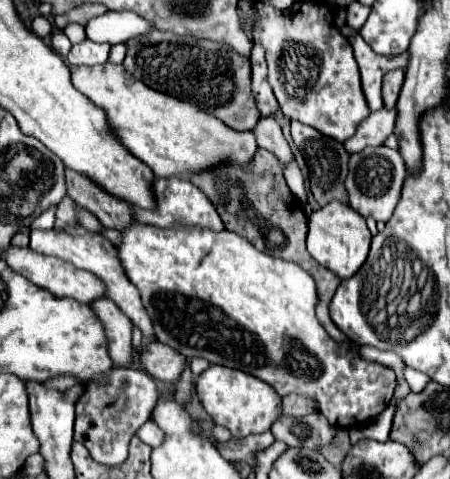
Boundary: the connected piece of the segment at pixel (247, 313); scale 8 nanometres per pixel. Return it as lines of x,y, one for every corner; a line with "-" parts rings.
132,223
122,231
118,259
126,277
138,287
142,305
154,323
154,337
186,359
204,357
210,363
250,373
276,389
280,397
298,393
318,403
318,411
338,429
348,429
380,415
396,389
392,369
364,361
354,343
336,343
314,315
318,303
314,279
296,263
266,255
232,231
212,231
194,225
156,229

